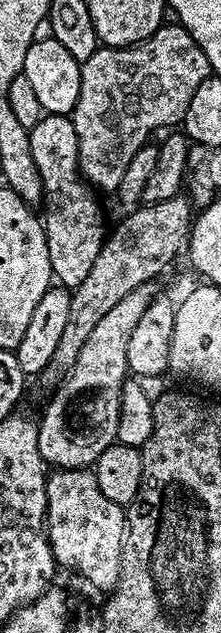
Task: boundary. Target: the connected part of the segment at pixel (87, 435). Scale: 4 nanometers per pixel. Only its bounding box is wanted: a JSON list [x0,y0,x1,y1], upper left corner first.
[37,282,155,470]

